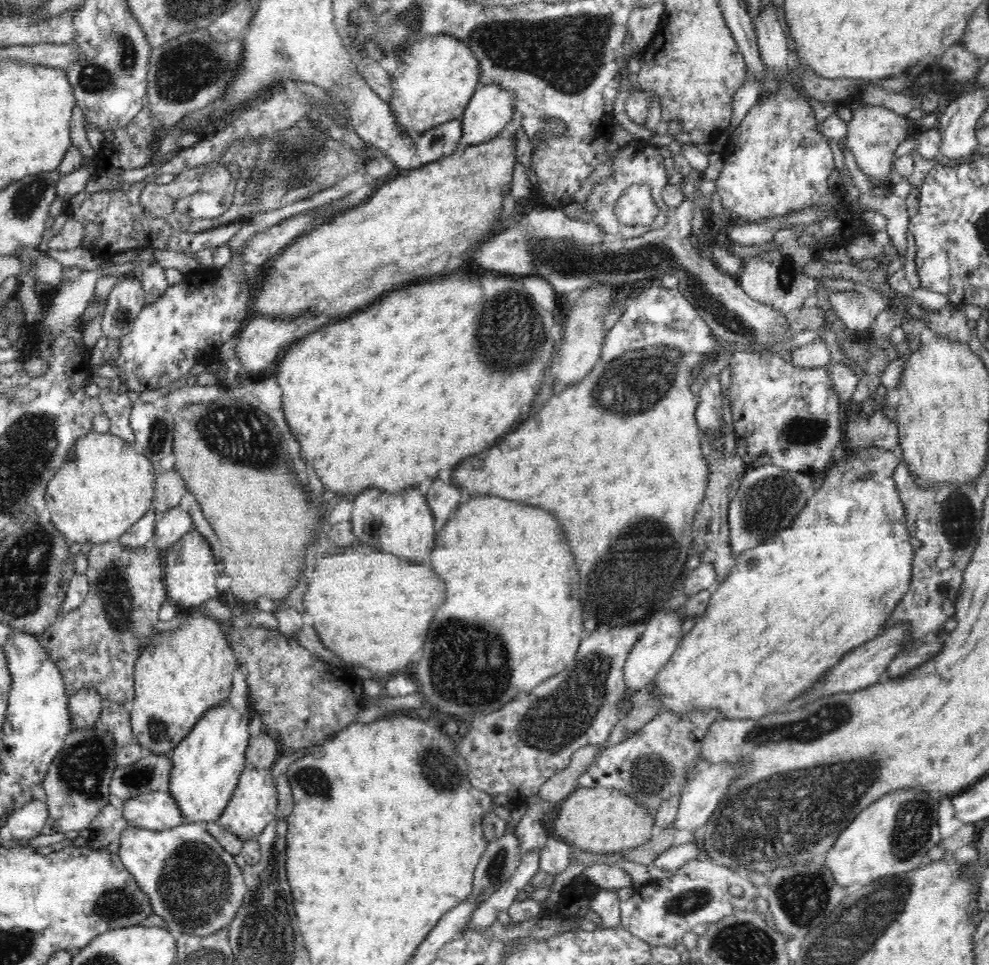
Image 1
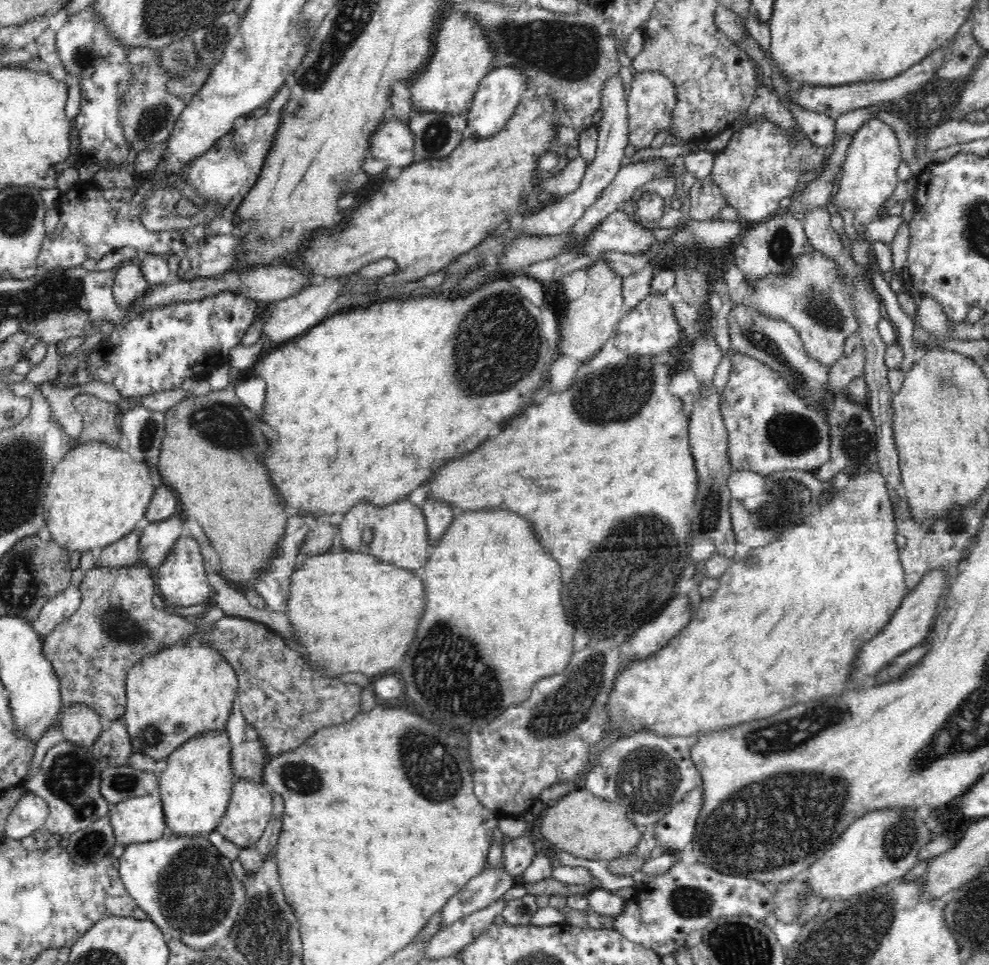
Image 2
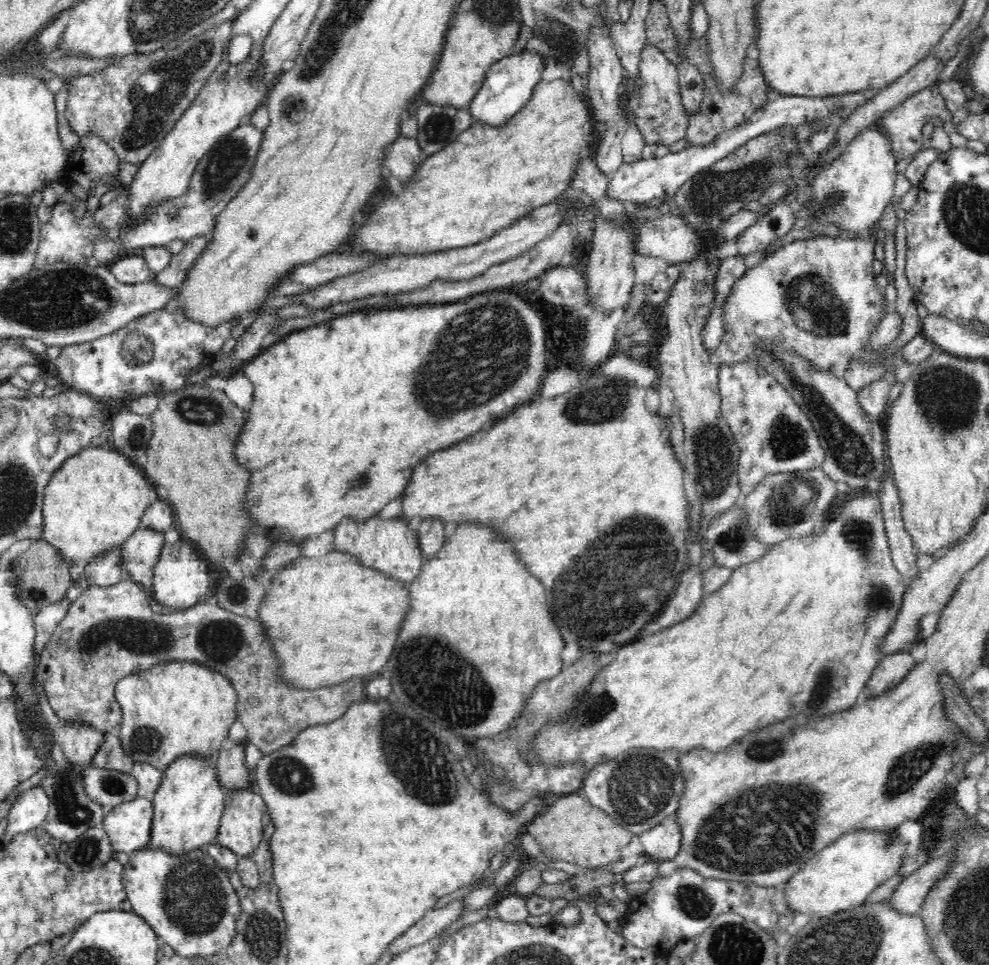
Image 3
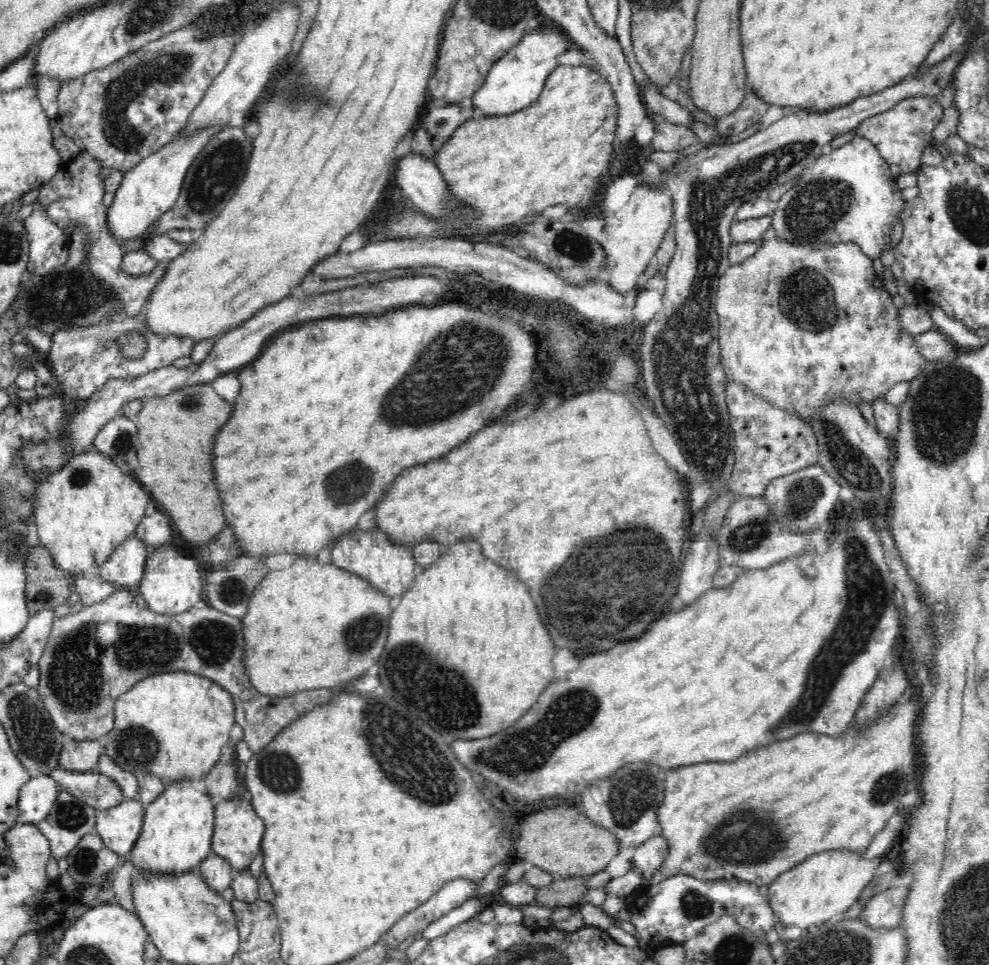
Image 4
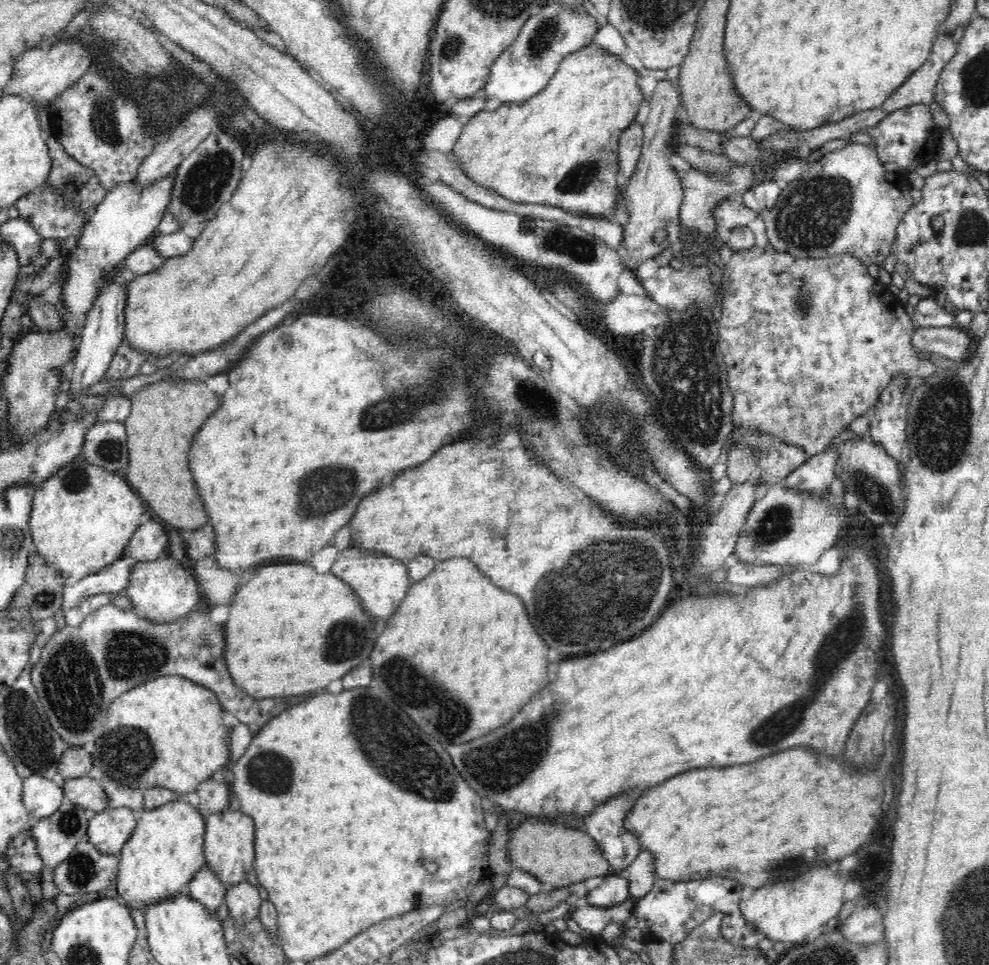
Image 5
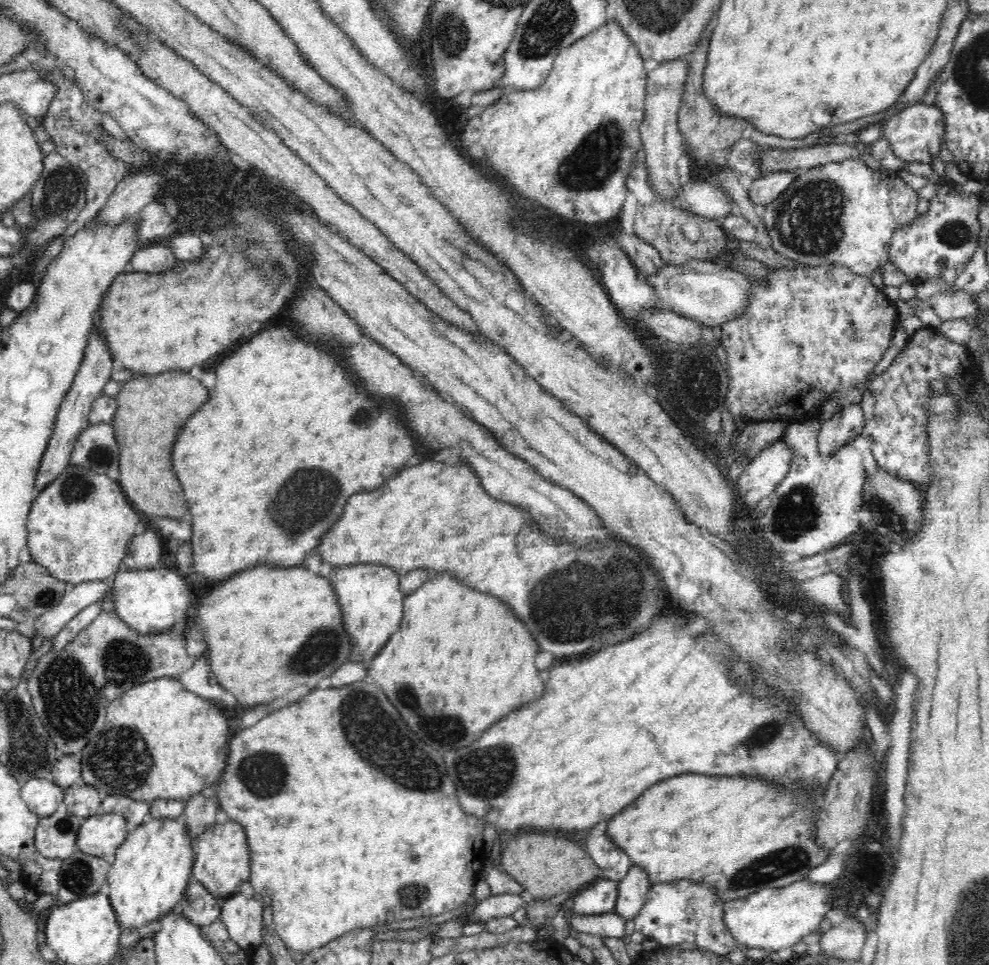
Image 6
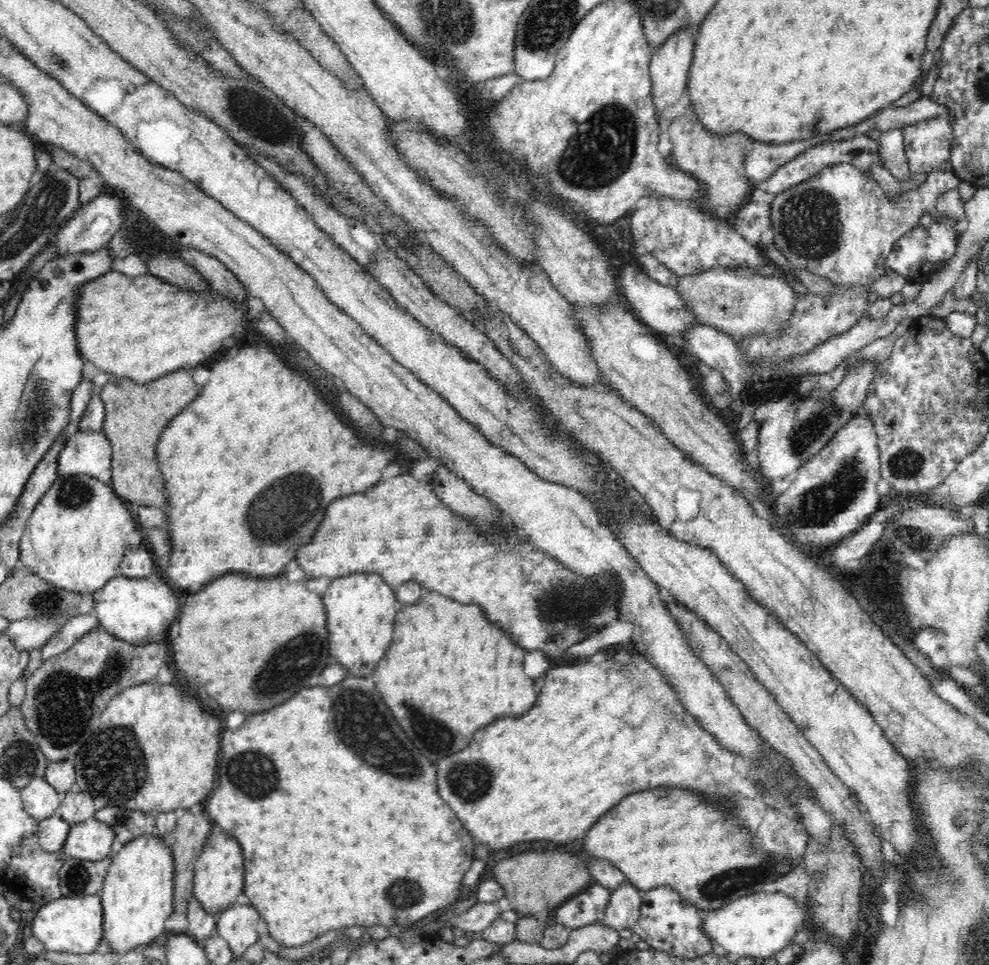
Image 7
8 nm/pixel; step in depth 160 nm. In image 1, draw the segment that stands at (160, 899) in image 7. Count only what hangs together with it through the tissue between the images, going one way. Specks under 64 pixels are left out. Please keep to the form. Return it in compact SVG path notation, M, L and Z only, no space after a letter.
M230 699L211 706L194 728L169 754L174 768L168 790L176 797L188 822L217 821L232 798L242 772L248 766L246 750L250 744L252 709L236 710Z

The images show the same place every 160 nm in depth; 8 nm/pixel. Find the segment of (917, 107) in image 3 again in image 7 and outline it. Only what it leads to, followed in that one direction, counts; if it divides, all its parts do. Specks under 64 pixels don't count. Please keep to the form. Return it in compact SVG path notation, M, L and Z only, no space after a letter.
M937 116L921 120L913 125L905 126L903 128L903 135L906 156L908 157L910 170L912 172L928 172L935 175L936 172L940 170L940 166L950 160L954 135L952 125L948 118Z

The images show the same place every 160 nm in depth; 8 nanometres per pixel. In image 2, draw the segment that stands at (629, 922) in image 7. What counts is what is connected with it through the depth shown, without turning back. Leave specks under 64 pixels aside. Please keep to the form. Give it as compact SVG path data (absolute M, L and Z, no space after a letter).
M700 783L696 785L692 790L689 790L674 808L654 824L656 829L656 839L663 843L664 848L667 848L667 852L679 852L686 848L686 844L692 843L694 840L694 834L696 834L696 824L698 824L698 818L700 818L700 812L704 808L704 784Z

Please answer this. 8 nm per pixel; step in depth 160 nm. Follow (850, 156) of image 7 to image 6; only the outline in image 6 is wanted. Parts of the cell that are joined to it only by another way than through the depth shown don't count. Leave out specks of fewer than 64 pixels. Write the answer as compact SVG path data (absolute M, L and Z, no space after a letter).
M770 172L756 178L747 192L750 202L755 206L768 206L780 198L797 176L795 172Z

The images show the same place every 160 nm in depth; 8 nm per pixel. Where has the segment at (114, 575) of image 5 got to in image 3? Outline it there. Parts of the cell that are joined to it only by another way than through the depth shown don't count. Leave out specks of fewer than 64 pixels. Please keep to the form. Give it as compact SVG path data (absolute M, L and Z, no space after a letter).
M142 528L134 531L121 546L123 549L122 568L126 577L146 586L148 594L152 594L152 578L156 562L160 560L165 548L164 531Z

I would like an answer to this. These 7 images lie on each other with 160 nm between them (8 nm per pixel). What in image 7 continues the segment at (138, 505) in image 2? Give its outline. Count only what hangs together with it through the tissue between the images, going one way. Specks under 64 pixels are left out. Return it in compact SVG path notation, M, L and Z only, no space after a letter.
M86 474L60 475L43 495L32 512L21 538L22 565L34 569L34 573L63 589L80 593L96 592L111 578L119 574L119 567L129 549L128 536L136 530L134 516L125 500L117 496L113 487Z

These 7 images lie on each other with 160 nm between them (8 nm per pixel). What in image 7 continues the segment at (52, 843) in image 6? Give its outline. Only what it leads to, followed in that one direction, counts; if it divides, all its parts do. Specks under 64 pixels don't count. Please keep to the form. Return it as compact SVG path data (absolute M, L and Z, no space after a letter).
M56 809L50 818L42 819L39 822L39 845L51 854L62 852L73 825L73 823L62 818L59 809Z

